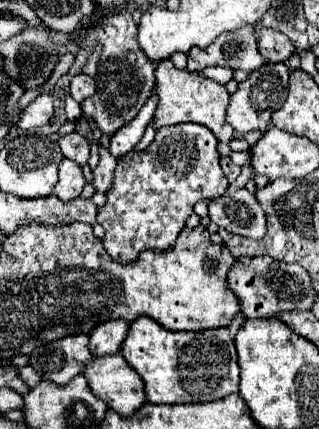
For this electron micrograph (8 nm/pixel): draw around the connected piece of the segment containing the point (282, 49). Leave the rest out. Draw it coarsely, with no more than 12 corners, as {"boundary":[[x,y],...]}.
{"boundary":[[258,27],[258,51],[270,61],[286,61],[296,49],[286,35]]}

